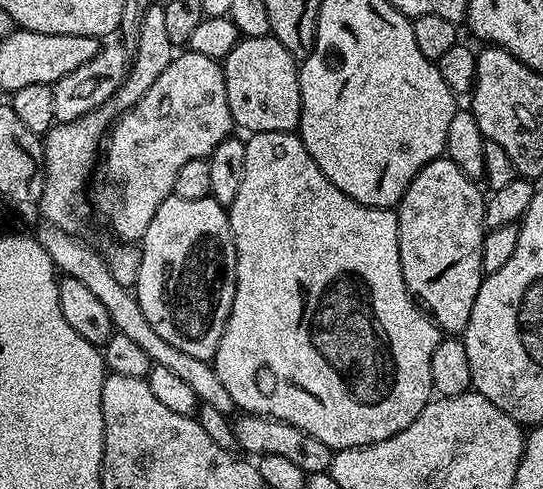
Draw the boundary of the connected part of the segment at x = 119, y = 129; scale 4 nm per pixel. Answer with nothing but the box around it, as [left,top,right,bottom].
[90,51,234,243]

